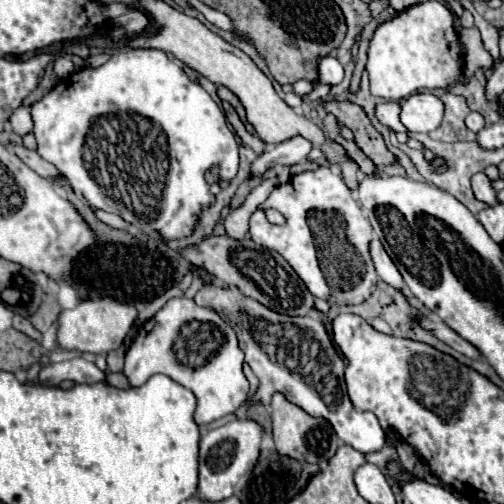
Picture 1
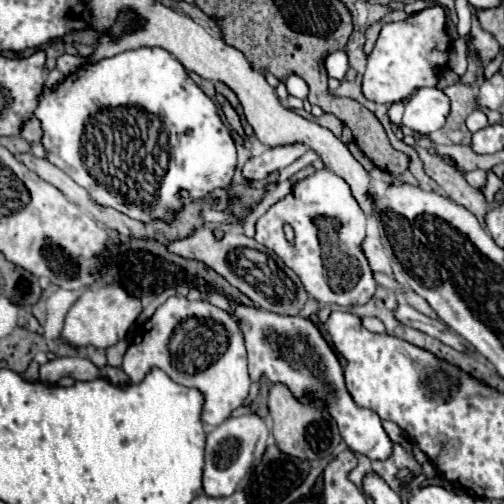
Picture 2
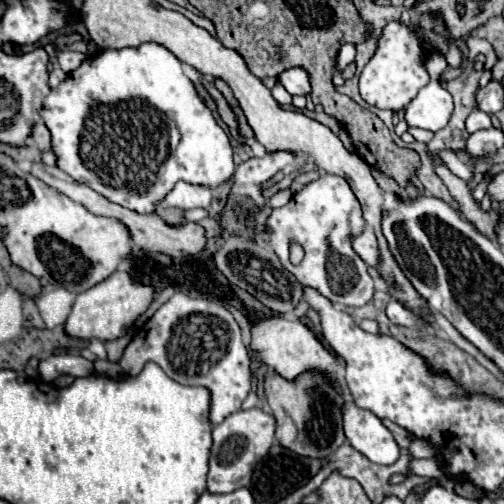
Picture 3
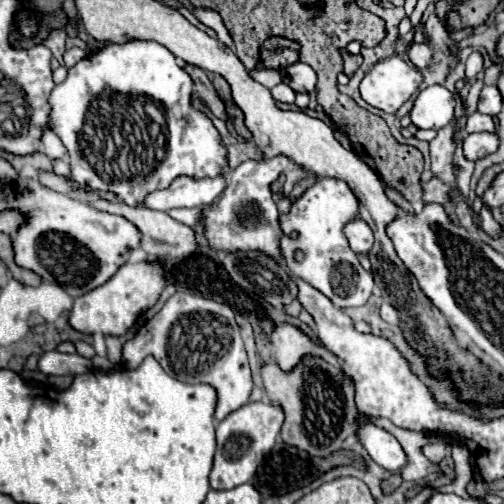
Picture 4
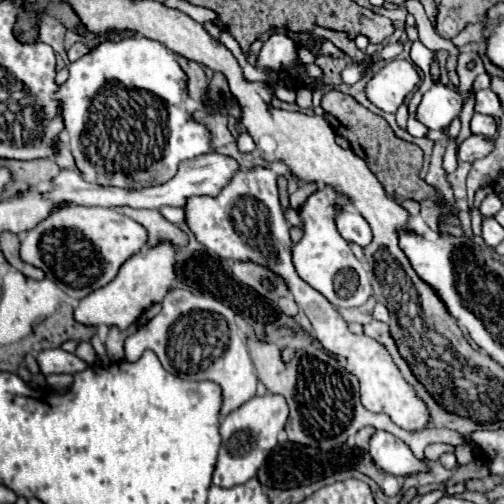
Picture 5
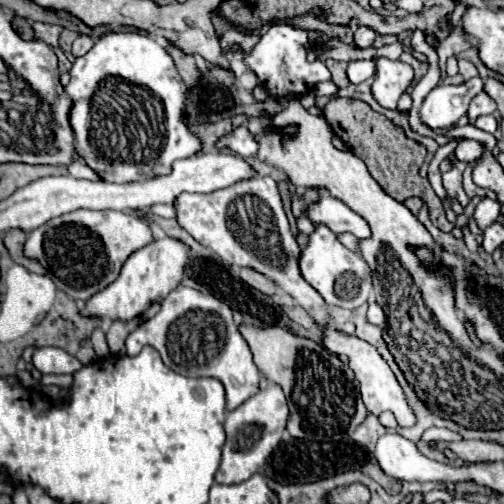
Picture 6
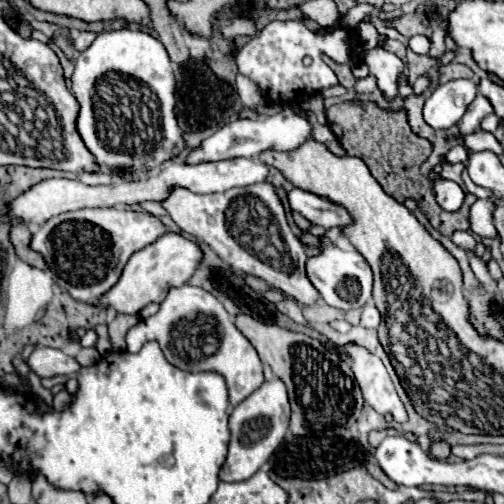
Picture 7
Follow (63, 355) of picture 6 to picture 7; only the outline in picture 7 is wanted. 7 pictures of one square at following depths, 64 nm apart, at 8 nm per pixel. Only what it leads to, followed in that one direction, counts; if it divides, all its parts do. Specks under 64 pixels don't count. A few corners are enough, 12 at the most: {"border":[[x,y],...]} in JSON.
{"border":[[36,346],[28,366],[40,378],[74,376],[80,364],[62,350]]}

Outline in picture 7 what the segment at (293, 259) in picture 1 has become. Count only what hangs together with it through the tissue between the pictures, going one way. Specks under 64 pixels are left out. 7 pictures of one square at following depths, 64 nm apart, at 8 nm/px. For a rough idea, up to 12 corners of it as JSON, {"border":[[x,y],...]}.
{"border":[[320,236],[306,274],[324,302],[362,308],[372,270],[356,250]]}

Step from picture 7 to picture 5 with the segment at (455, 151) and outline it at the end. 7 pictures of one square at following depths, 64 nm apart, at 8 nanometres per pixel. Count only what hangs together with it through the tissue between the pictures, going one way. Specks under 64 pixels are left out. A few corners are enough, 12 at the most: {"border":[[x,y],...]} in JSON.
{"border":[[472,134],[458,146],[464,162],[474,162],[494,150],[494,140]]}

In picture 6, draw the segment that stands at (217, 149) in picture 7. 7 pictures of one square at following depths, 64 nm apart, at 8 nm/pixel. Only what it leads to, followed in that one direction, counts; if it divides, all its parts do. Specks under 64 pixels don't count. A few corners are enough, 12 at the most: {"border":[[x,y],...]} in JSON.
{"border":[[246,126],[232,130],[216,144],[238,156],[256,156],[258,144]]}

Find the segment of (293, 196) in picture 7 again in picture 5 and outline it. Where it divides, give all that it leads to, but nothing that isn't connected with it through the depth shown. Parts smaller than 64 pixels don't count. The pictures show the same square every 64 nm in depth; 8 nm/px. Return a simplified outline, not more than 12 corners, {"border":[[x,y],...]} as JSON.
{"border":[[346,206],[338,218],[338,232],[358,246],[372,242],[368,222]]}

